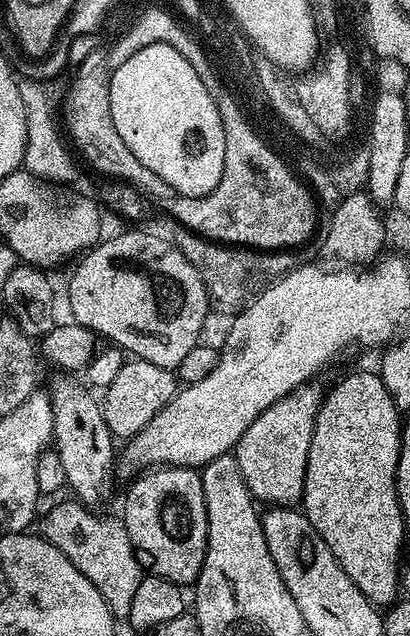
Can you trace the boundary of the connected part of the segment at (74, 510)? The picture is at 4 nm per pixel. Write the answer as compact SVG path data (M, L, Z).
M68 498L57 504L45 517L42 515L40 535L45 537L51 546L55 546L103 594L103 602L107 602L107 610L111 610L114 618L127 618L131 614L131 601L135 599L135 590L139 590L139 582L143 575L141 563L137 560L137 552L133 549L131 538L125 529L124 519L113 516L96 516L96 511L76 499Z

